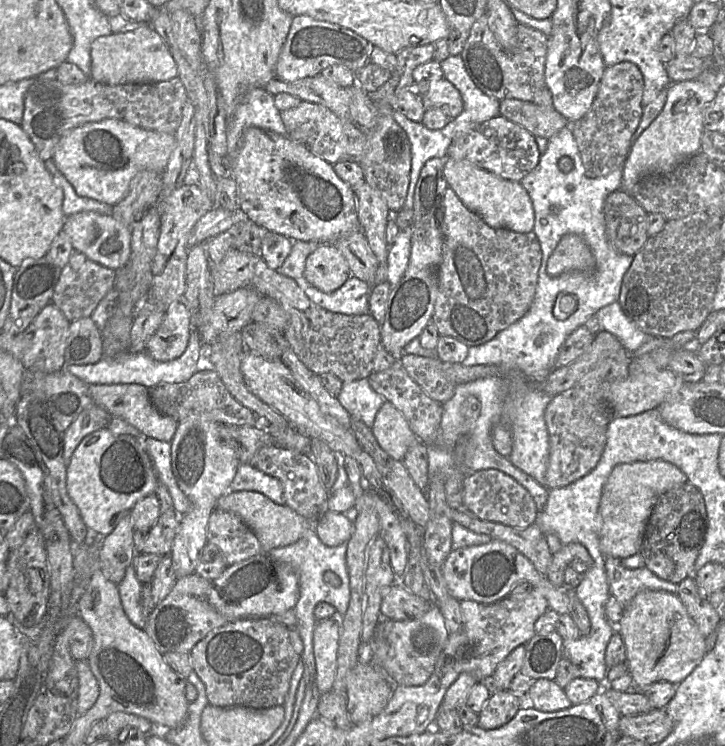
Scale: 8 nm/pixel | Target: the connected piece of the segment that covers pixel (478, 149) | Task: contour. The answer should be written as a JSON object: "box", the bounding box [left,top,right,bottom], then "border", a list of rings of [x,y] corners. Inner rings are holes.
{"box":[446,115,540,182],"border":[[[500,115],[459,131],[449,145],[446,158],[465,160],[500,178],[520,182],[537,166],[540,156],[536,137]]]}

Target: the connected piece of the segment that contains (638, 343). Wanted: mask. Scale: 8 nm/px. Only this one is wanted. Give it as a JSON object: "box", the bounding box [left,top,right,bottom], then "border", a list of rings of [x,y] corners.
{"box":[596,301,652,355],"border":[[[619,301],[601,308],[596,316],[603,330],[614,335],[624,349],[633,355],[644,343],[652,337],[641,331],[623,312]]]}

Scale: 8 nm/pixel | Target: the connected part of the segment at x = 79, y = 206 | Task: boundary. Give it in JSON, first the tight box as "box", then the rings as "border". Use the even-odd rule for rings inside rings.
{"box":[44,158,112,217],"border":[[[52,158],[44,162],[45,168],[52,175],[54,182],[63,190],[62,211],[66,217],[80,212],[93,211],[103,215],[111,215],[112,207],[104,202],[82,197],[57,169]]]}

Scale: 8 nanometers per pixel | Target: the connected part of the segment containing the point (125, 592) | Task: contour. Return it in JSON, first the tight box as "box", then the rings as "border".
{"box":[118,564,147,629],"border":[[[133,564],[126,569],[123,580],[118,585],[121,605],[127,618],[138,629],[144,629],[147,617],[145,617],[141,596],[144,584],[136,576]]]}

